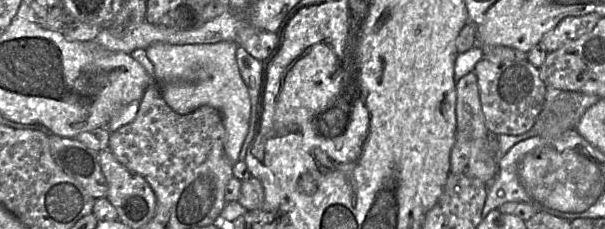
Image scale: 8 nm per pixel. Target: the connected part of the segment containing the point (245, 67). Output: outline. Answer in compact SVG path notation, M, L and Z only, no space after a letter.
M240 46L237 48L237 51L236 51L236 61L237 61L237 65L238 65L241 77L243 78L243 80L244 80L246 86L247 86L249 96L250 96L250 101L251 101L250 125L249 125L248 133L246 135L246 139L244 140L244 142L242 144L242 145L244 145L245 142L247 141L247 139L248 138L253 139L254 134L255 134L255 124L256 124L256 119L257 119L257 114L258 114L258 103L259 103L260 92L261 92L263 61L260 61L259 59L256 59L251 54L249 54L247 50L245 50L243 47L240 47Z

